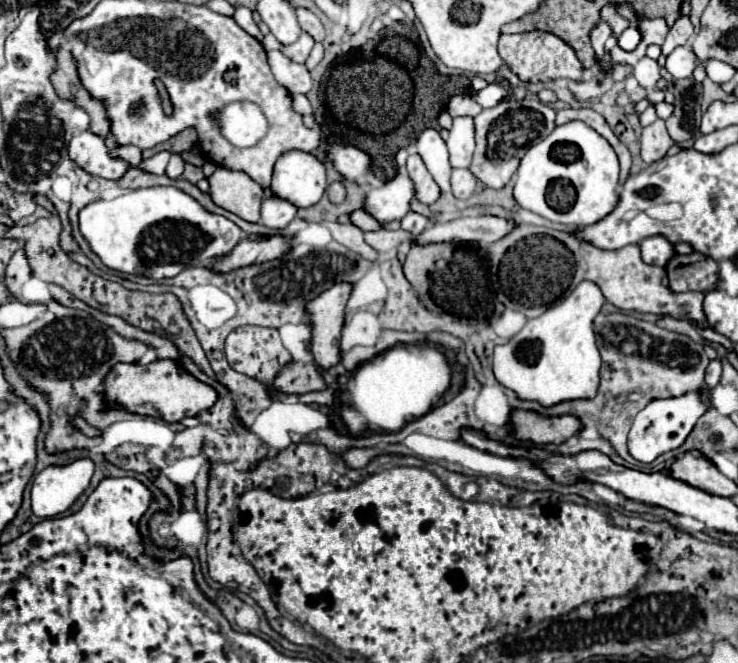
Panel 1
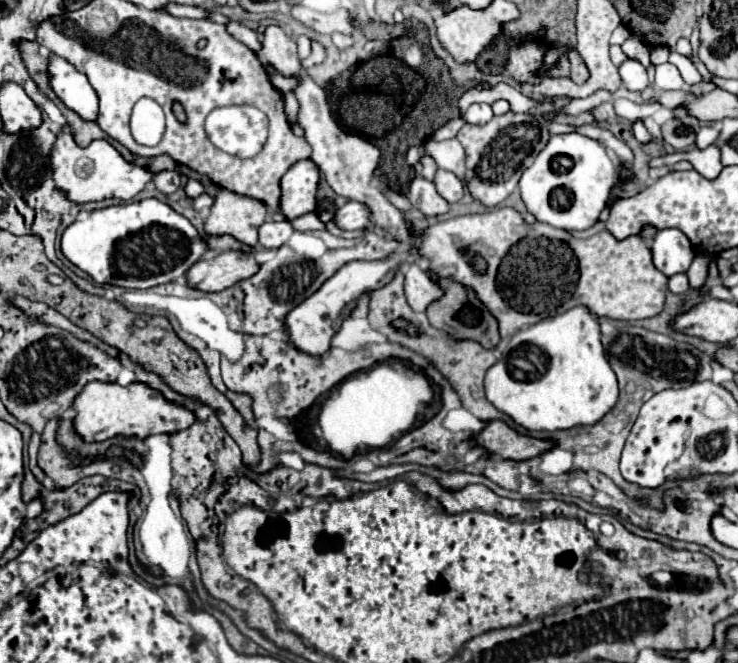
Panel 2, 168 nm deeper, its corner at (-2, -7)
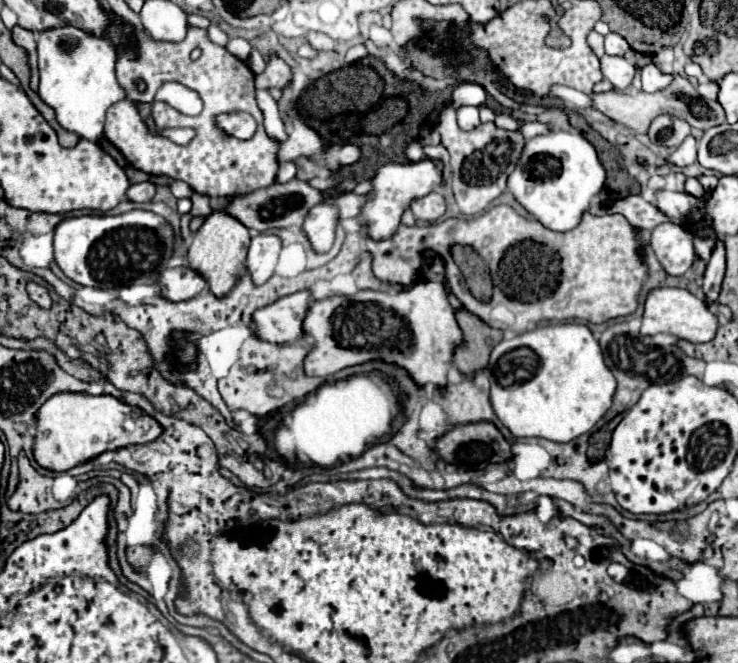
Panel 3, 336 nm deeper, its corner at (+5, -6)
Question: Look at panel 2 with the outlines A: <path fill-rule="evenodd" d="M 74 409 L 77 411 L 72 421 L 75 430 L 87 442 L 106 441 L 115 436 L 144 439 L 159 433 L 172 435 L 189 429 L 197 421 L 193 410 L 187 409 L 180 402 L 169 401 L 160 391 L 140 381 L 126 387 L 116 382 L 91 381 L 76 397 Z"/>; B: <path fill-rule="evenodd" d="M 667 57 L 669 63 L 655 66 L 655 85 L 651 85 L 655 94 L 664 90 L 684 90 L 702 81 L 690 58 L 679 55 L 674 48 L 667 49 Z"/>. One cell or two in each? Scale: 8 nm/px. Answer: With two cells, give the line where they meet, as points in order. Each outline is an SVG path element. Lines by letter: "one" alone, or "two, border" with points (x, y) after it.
A: one
B: two, border (669, 63), (678, 70), (687, 86)

